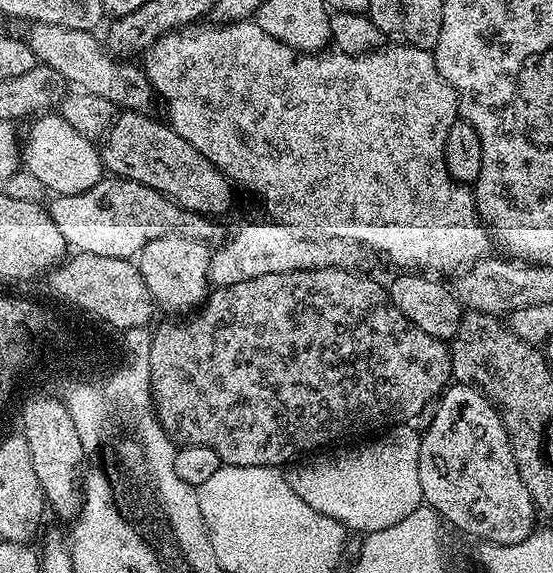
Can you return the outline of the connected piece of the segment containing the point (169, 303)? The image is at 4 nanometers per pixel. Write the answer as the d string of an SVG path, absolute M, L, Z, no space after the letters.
M167 233L162 239L154 239L154 243L146 243L146 247L138 254L138 266L142 279L149 287L155 304L165 309L168 315L188 315L200 308L210 292L208 272L210 271L210 259L212 249L207 244L193 237L183 237L182 234Z

